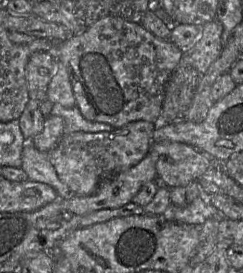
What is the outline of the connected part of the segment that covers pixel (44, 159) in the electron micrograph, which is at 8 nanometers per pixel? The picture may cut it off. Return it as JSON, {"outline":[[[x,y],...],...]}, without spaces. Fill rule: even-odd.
{"outline":[[[27,139],[22,151],[22,165],[29,181],[40,182],[50,185],[61,197],[70,197],[72,194],[58,176],[53,167],[51,155],[48,152],[39,151],[32,143],[32,139]]]}

